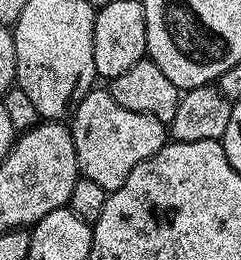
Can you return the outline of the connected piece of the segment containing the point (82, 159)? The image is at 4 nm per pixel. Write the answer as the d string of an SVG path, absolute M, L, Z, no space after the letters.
M92 87L85 99L81 99L70 118L69 128L80 174L105 187L110 195L123 186L125 179L129 179L133 167L168 144L169 129L164 122L153 119L153 115L141 115L137 111L129 111L129 107L121 107L106 88L99 88Z

